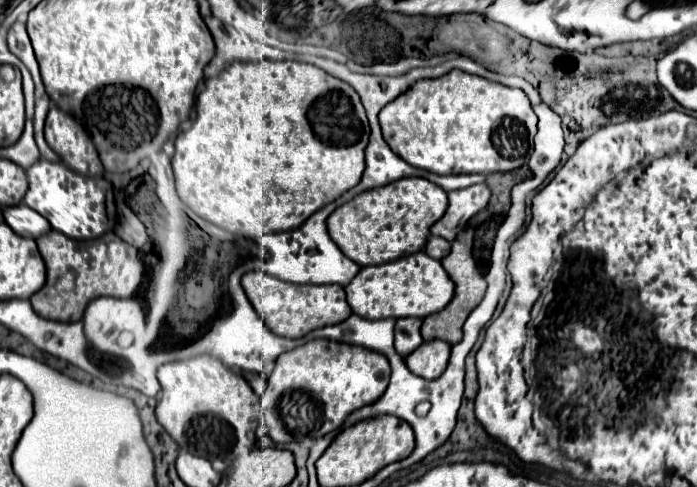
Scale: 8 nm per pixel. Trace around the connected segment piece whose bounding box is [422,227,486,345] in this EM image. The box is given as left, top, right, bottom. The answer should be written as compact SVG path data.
M471 227L460 231L456 235L456 239L452 241L450 255L442 259L442 265L444 265L446 273L456 283L456 291L454 291L454 299L442 311L438 311L438 315L428 315L424 319L424 323L422 323L422 337L424 337L424 341L442 339L442 341L446 341L450 345L458 343L462 339L462 325L464 325L464 321L468 319L472 309L482 301L482 297L486 293L486 281L484 281L482 273L478 271L478 267L474 263L474 257L472 257L472 237L474 237L474 234L474 229Z

